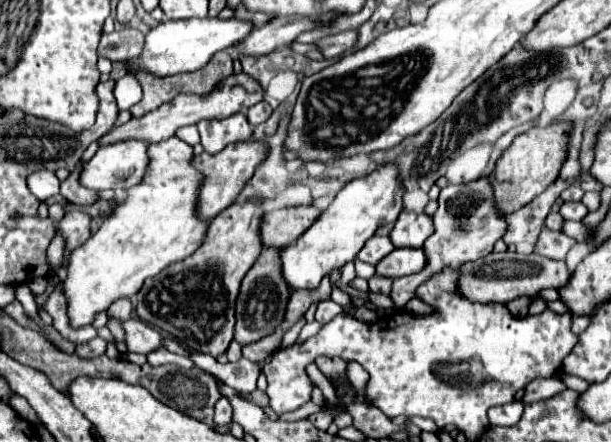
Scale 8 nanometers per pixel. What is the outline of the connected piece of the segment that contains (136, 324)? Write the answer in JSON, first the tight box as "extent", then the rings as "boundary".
{"extent":[122,317,162,355],"boundary":[[[130,317],[128,321],[124,321],[122,329],[126,333],[126,347],[132,353],[146,355],[162,345],[160,331],[152,329],[146,321],[142,321],[138,317]]]}

